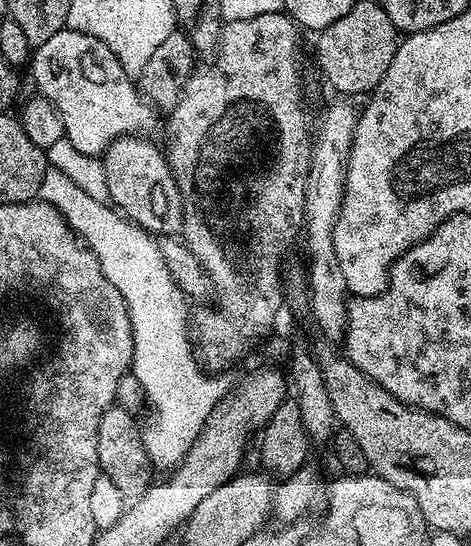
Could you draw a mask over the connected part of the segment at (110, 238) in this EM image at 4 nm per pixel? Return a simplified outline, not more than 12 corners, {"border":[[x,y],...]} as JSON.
{"border":[[50,167],[40,199],[119,290],[148,463],[172,470],[231,387],[202,368],[158,243]]}

